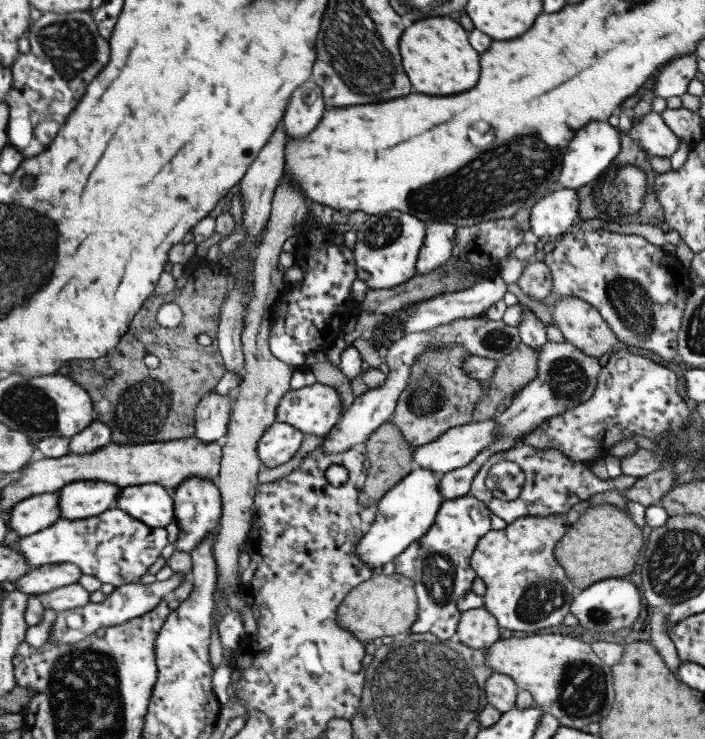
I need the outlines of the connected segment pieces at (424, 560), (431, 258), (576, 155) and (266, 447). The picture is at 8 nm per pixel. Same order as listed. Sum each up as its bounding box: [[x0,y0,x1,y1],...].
[[393,495,490,640],[417,222,455,275],[558,121,620,189],[257,421,304,468]]

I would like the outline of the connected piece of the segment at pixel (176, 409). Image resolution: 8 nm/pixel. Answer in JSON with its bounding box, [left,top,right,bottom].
[66,267,228,446]

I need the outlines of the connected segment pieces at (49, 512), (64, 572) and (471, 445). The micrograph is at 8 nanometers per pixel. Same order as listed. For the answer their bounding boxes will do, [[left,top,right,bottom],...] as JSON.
[[11,491,60,539],[13,563,83,595],[412,418,497,475]]

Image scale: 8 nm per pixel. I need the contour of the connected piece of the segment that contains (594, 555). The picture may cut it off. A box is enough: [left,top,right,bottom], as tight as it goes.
[554,504,644,591]

